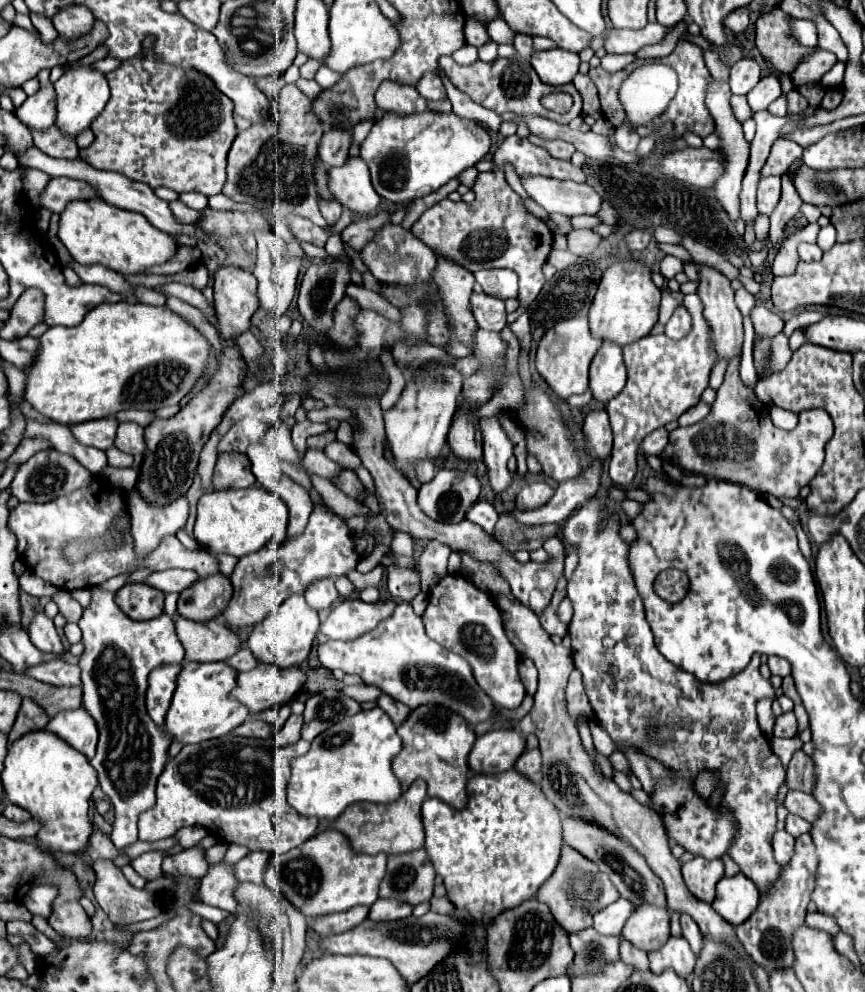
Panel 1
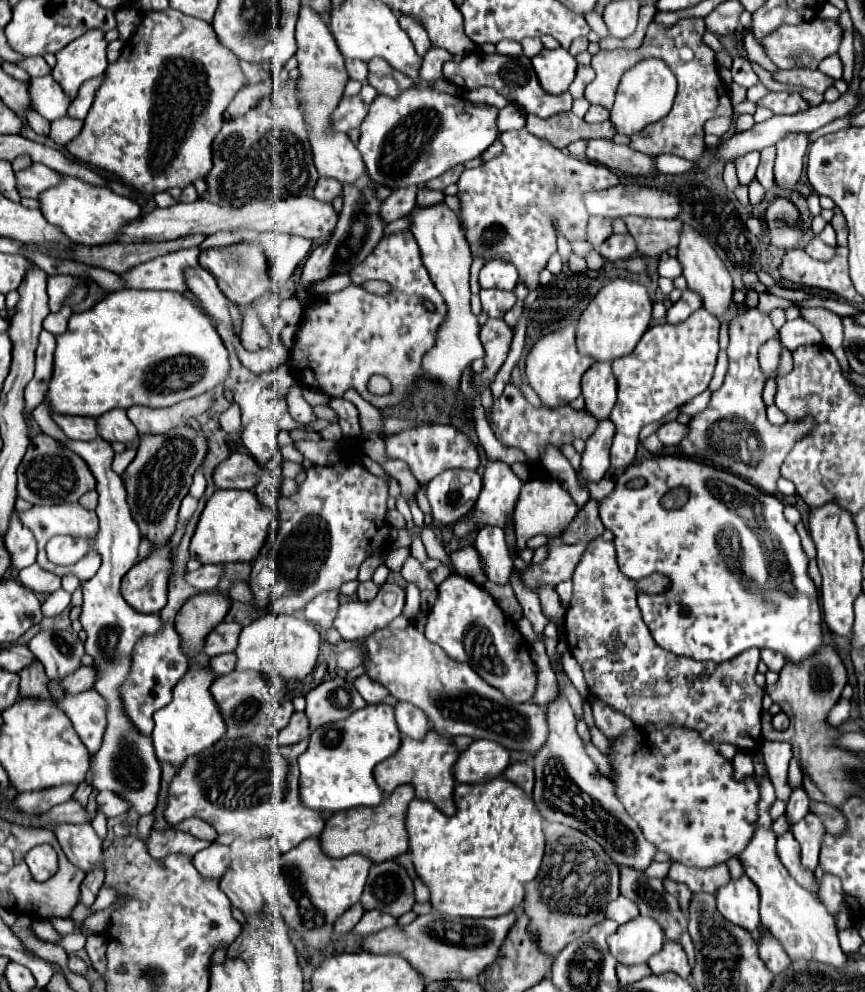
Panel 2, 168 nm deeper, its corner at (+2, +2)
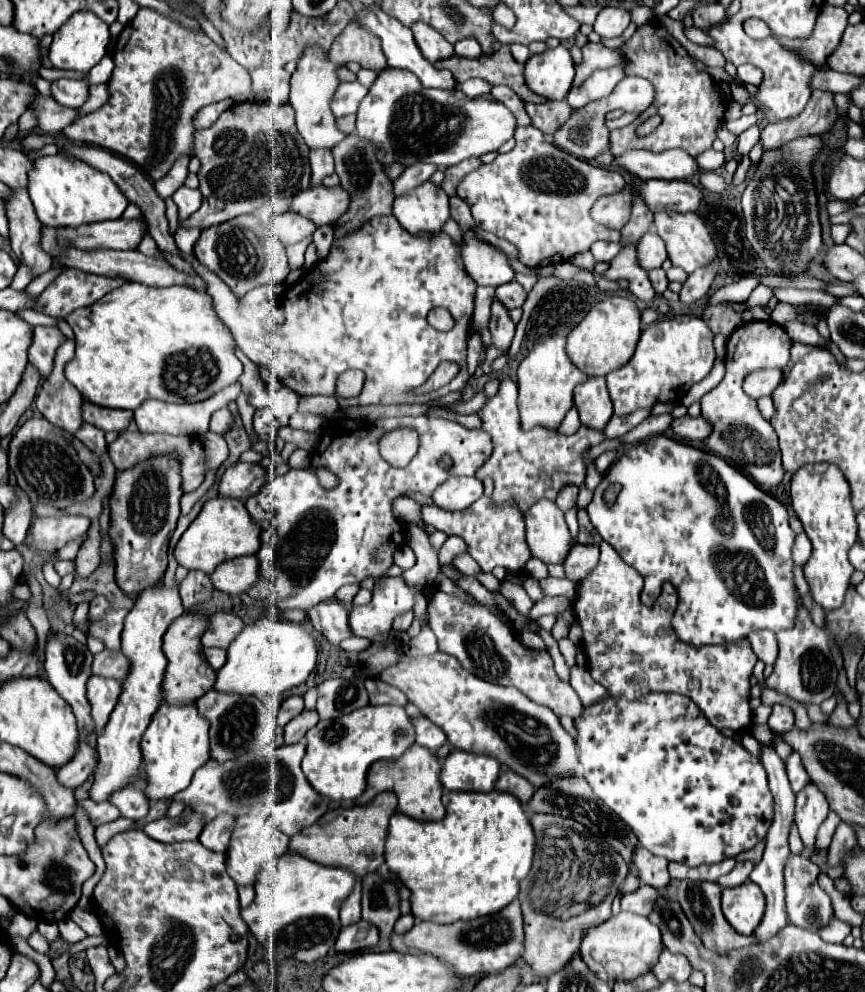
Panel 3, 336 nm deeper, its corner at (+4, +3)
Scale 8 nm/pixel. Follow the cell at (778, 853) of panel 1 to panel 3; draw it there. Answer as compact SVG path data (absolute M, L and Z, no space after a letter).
M791 853L785 863L785 903L787 903L789 921L797 927L811 929L811 931L819 931L833 917L831 899L817 883L819 873L821 873L819 867L807 855L793 855Z

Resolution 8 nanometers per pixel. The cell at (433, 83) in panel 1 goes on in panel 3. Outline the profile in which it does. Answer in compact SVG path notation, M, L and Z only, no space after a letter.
M413 25L411 31L415 35L415 41L417 41L423 57L427 57L427 61L437 63L437 61L443 61L443 59L449 59L455 55L453 45L439 31L435 31L427 25Z

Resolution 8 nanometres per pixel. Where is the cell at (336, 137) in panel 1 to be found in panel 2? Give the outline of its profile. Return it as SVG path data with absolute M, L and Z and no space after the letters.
M345 96L341 100L341 104L337 106L337 110L333 112L333 118L331 118L331 124L333 124L333 130L339 130L339 132L349 132L351 128L359 128L363 118L367 116L367 106L363 104L361 96Z

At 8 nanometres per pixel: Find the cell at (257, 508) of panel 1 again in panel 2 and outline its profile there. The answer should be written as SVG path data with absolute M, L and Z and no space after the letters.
M215 490L215 494L207 500L191 538L191 558L197 558L201 564L253 562L265 544L275 516L275 510L265 504L261 506L257 496L249 490Z

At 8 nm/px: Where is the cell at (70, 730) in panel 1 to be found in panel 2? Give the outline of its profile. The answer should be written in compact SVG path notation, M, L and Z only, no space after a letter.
M85 690L81 694L67 694L63 702L57 704L73 722L75 732L81 742L93 754L101 748L101 740L105 734L105 698L97 694L97 690Z

